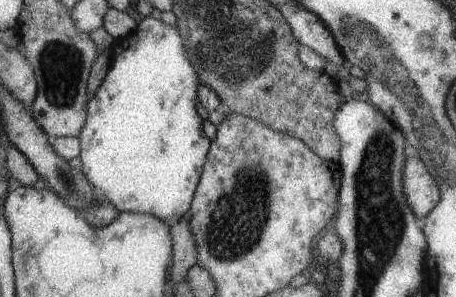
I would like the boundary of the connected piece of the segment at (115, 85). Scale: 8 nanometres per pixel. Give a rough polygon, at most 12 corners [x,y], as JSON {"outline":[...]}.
{"outline":[[178,29],[111,43],[80,170],[119,211],[181,219],[210,144]]}

